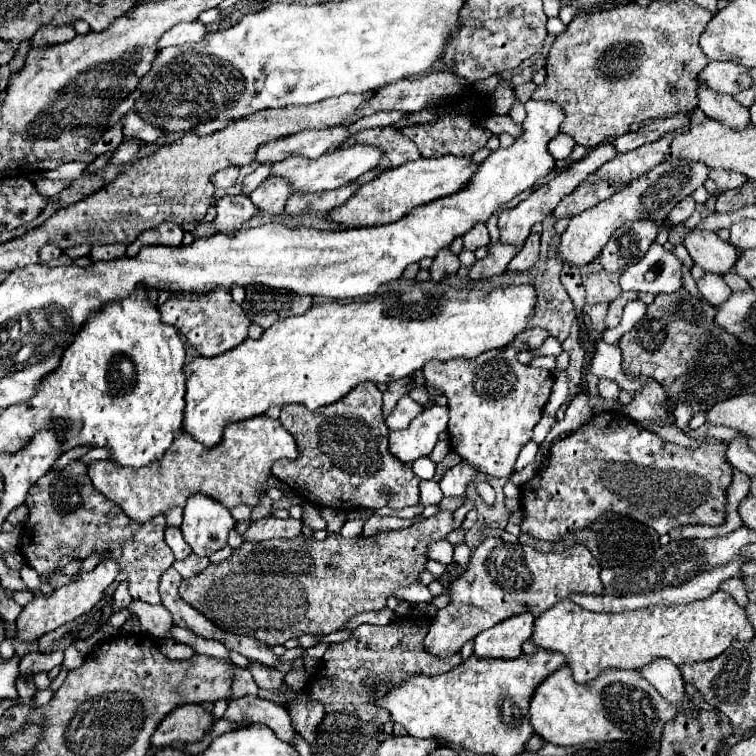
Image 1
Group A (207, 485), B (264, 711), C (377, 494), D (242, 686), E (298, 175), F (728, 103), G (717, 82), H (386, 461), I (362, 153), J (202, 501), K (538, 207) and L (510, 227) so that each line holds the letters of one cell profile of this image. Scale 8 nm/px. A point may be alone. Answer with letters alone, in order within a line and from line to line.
A
B
C H
D
E I
F
G
J
K L

